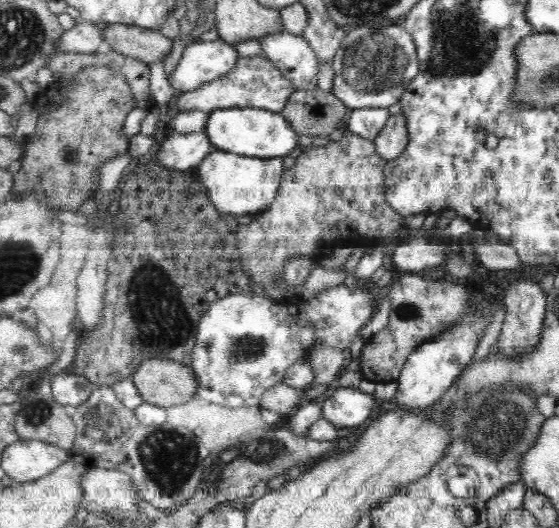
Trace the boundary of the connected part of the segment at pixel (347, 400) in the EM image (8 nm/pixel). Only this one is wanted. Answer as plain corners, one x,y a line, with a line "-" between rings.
339,387
322,398
322,416
336,428
358,426
372,414
374,396
358,388

